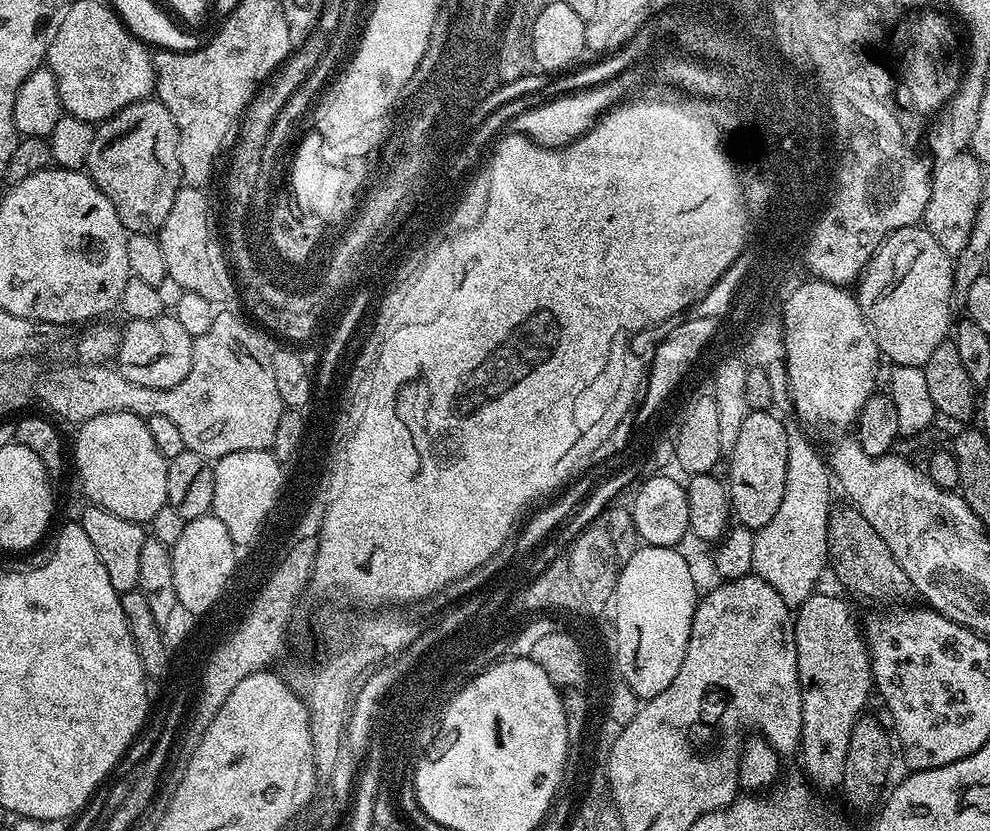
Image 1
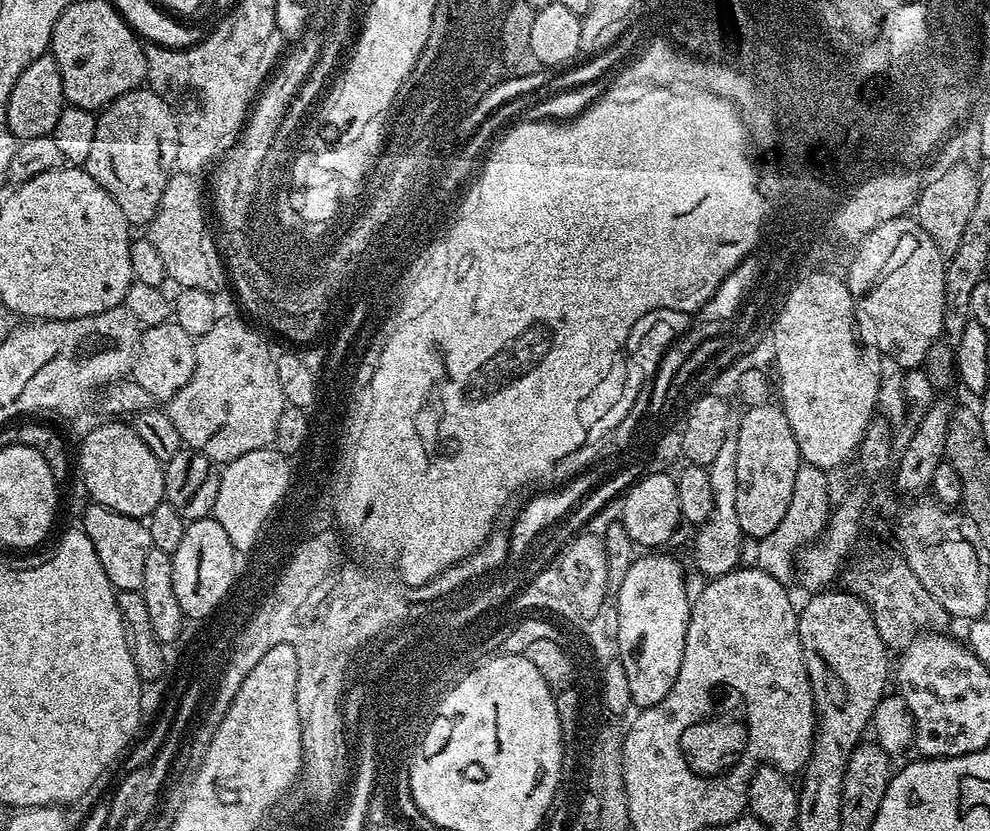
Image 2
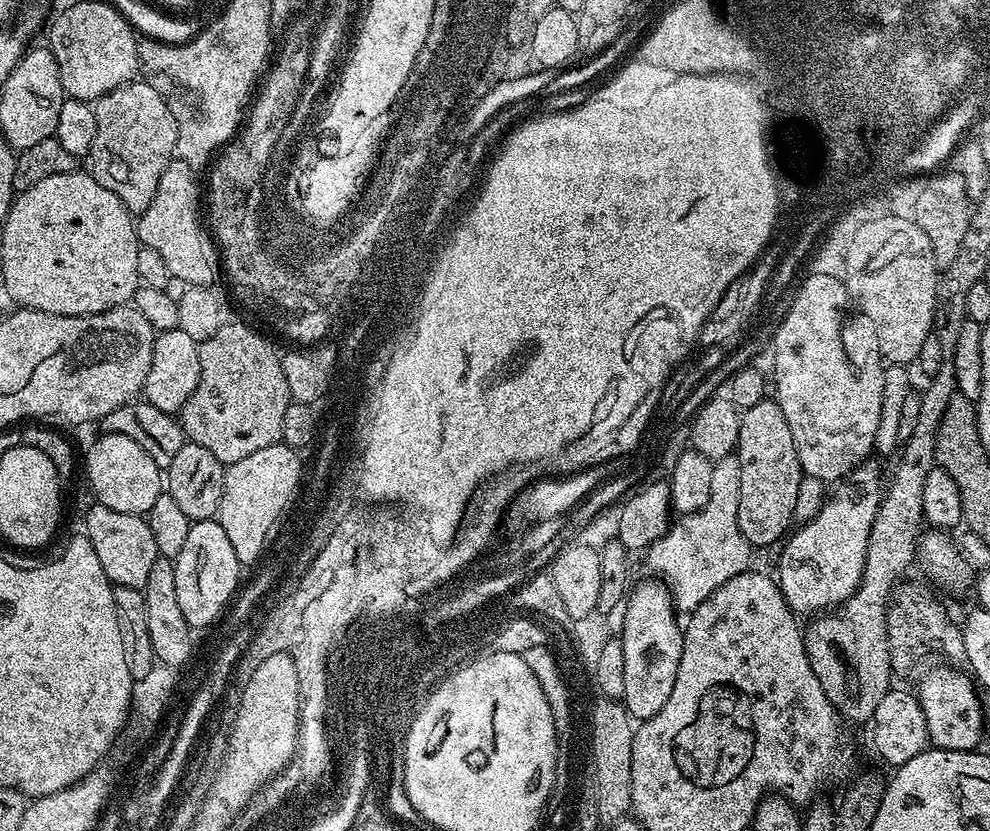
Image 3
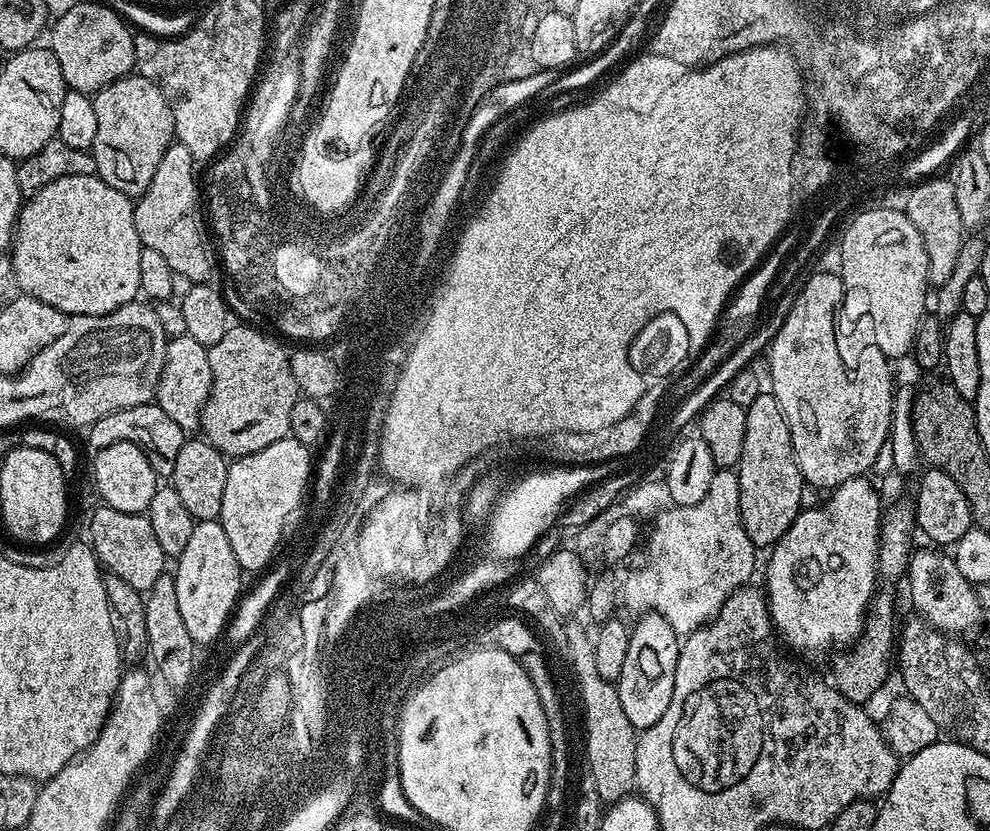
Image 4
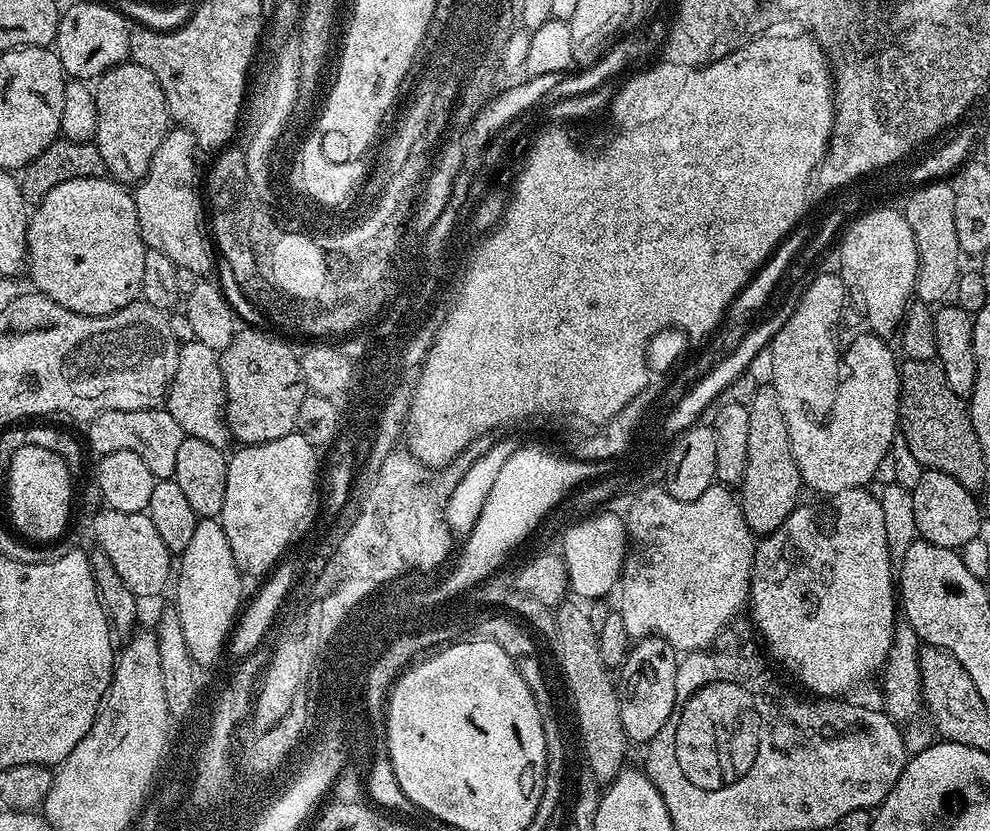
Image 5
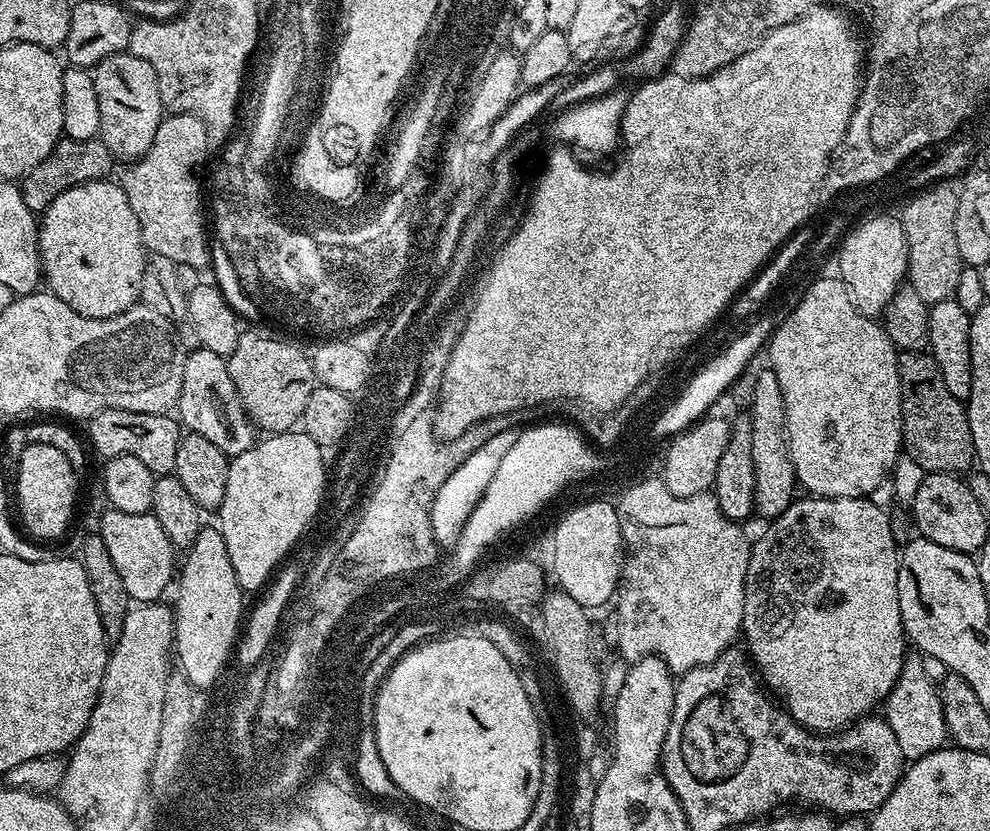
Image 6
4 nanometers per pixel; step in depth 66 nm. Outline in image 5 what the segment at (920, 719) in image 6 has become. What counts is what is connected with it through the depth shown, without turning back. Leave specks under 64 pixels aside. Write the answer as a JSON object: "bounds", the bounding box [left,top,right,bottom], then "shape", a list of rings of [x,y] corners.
{"bounds":[882,616,934,754],"shape":[[[903,616],[897,617],[895,622],[894,638],[892,639],[890,654],[888,660],[882,670],[882,688],[884,694],[882,696],[883,711],[896,723],[903,726],[902,731],[904,734],[904,745],[910,754],[921,752],[929,747],[934,742],[934,729],[929,721],[924,720],[920,722],[920,718],[924,716],[923,696],[921,694],[921,672],[920,672],[920,650],[922,642],[917,637],[917,632],[910,626],[907,619]]]}

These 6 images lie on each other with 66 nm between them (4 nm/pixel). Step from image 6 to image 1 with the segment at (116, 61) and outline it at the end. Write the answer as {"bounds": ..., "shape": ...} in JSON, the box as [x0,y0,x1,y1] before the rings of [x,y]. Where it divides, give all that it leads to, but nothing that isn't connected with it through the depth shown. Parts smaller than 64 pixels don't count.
{"bounds":[86,98,182,234],"shape":[[[156,98],[124,107],[97,128],[87,156],[86,171],[108,198],[119,221],[130,234],[157,233],[165,224],[177,191],[182,186],[180,135],[177,124]]]}

